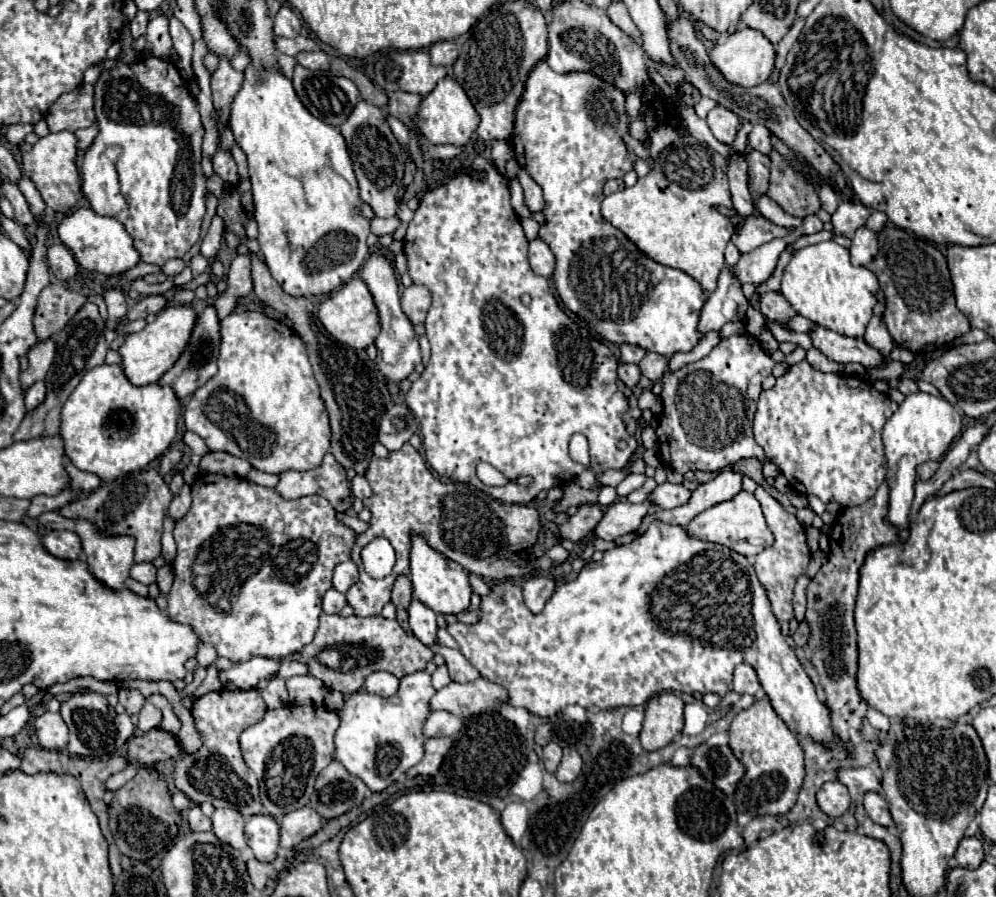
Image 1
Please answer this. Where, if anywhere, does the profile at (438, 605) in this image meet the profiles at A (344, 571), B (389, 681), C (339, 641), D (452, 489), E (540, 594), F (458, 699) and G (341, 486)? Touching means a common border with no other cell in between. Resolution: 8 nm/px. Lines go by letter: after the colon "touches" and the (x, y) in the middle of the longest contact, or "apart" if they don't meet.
A: apart
B: apart
C: apart
D: touches (435, 550)
E: apart
F: apart
G: apart

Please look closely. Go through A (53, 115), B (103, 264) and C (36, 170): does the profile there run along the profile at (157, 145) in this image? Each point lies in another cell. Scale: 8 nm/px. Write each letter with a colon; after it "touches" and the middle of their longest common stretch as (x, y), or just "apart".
A: touches (93, 104)
B: touches (121, 224)
C: touches (81, 179)

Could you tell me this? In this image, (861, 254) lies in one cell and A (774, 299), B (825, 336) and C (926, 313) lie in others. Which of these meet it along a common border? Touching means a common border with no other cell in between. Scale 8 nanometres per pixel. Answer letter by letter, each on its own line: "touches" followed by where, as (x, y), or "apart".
A: apart
B: apart
C: touches (877, 250)

